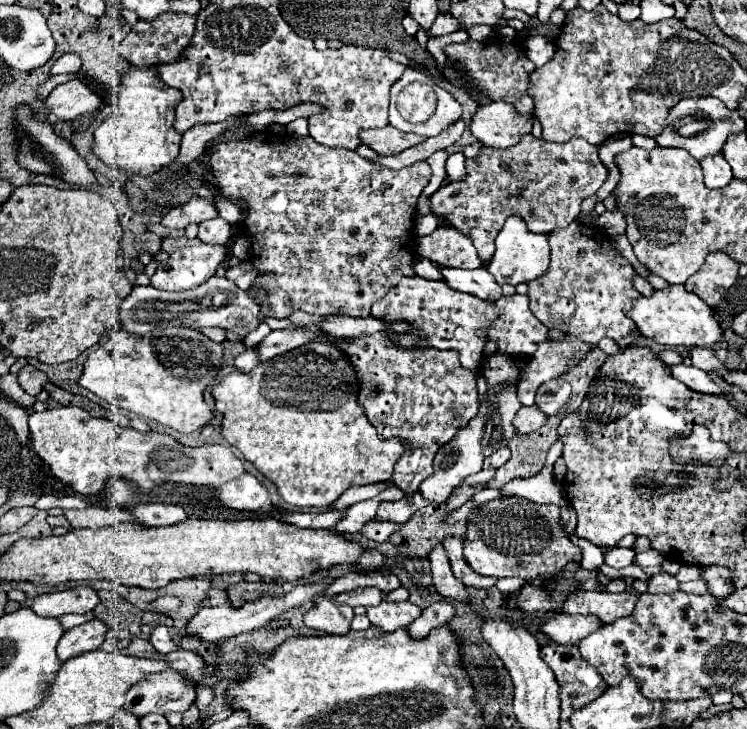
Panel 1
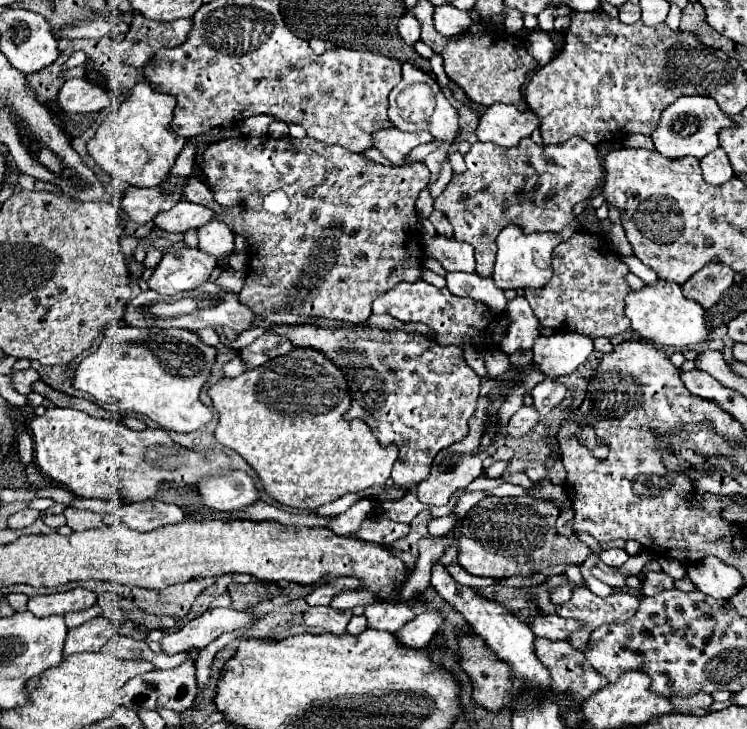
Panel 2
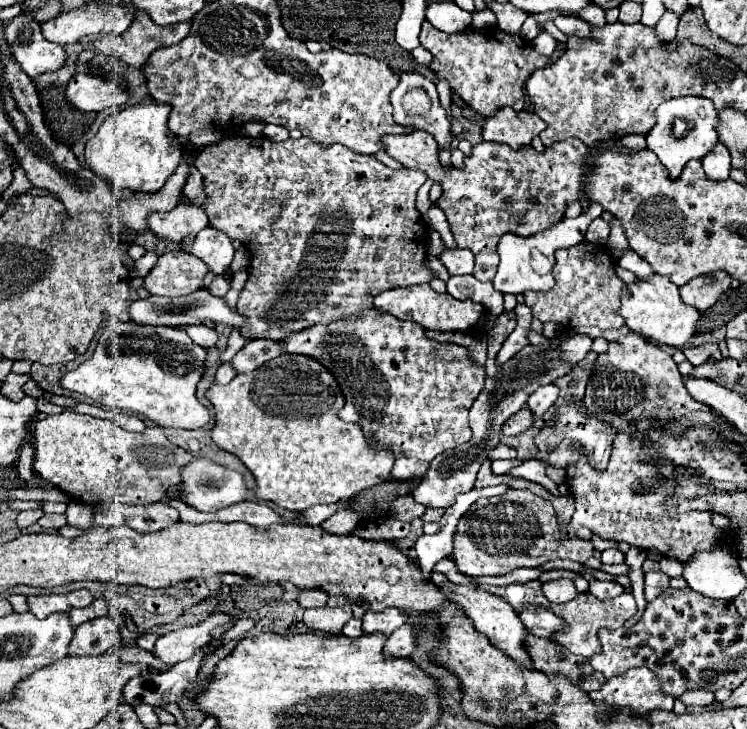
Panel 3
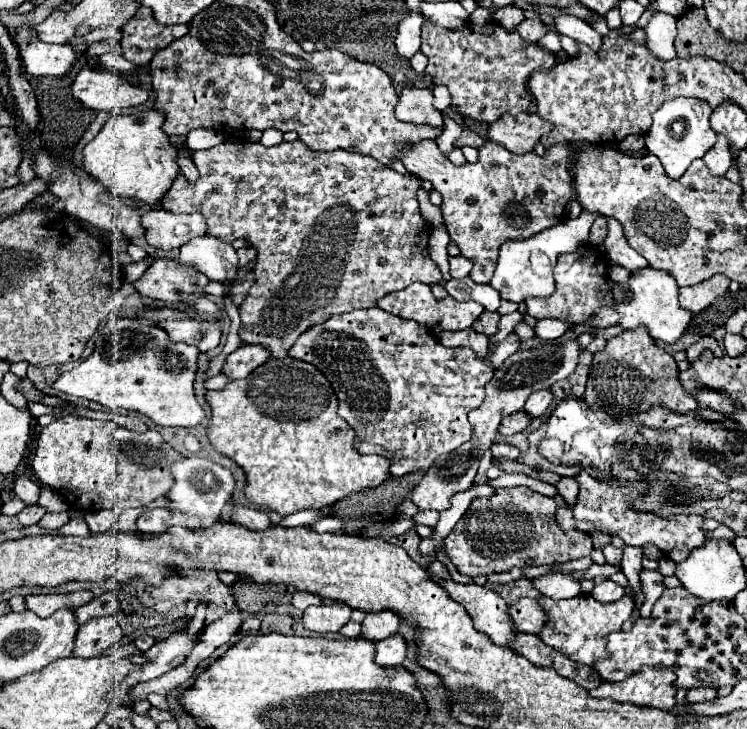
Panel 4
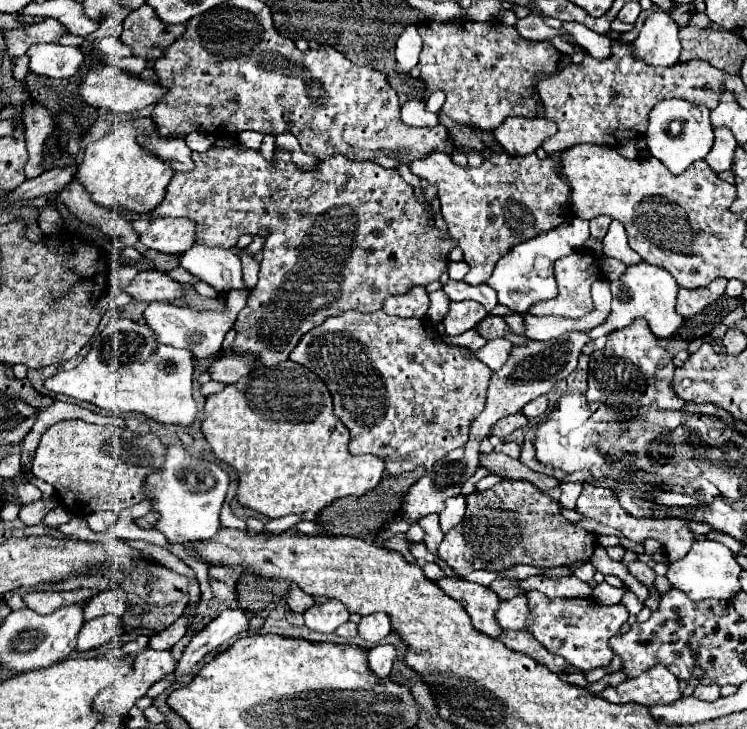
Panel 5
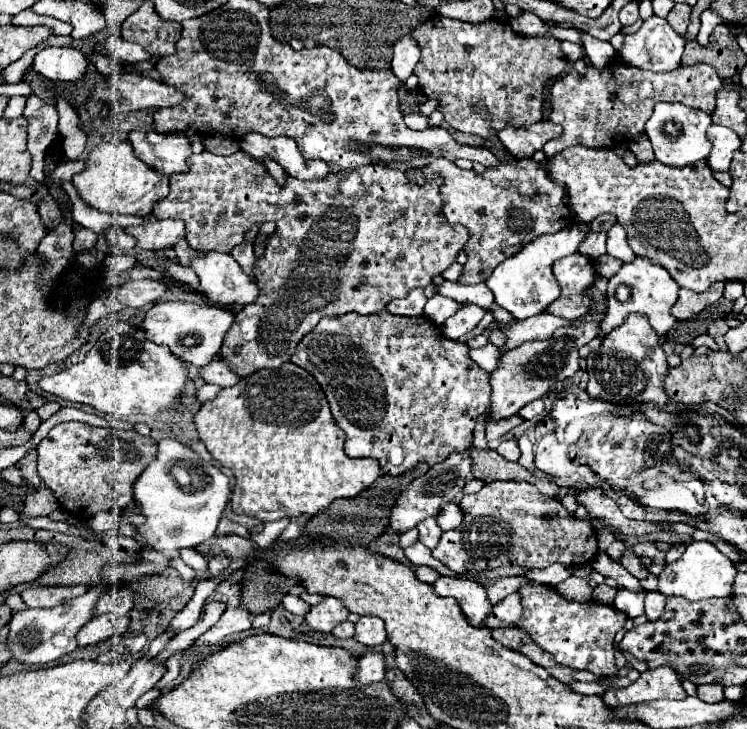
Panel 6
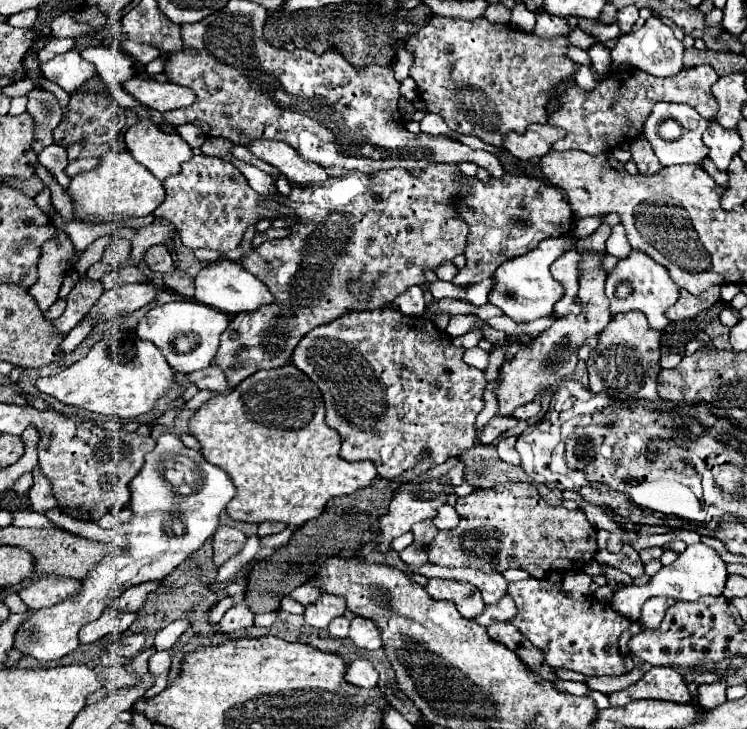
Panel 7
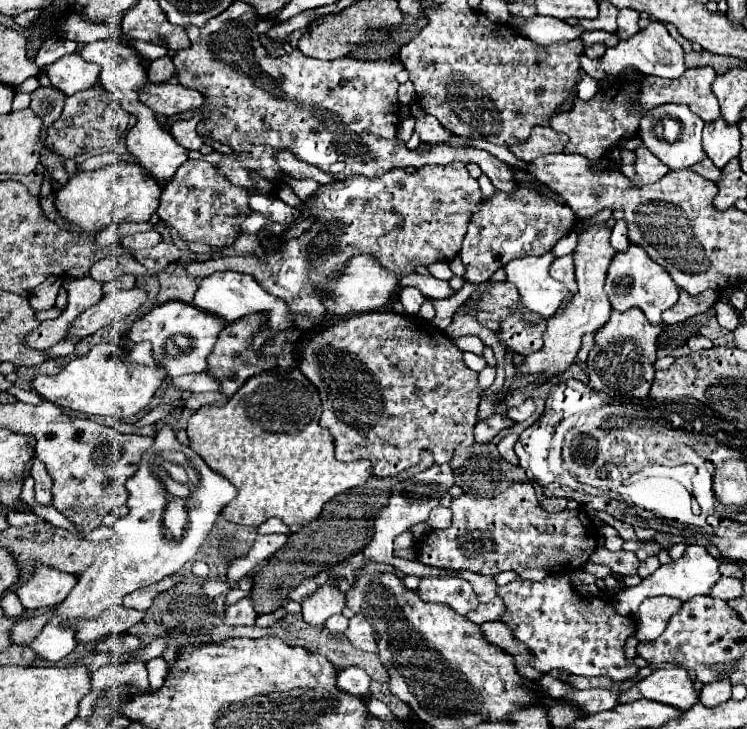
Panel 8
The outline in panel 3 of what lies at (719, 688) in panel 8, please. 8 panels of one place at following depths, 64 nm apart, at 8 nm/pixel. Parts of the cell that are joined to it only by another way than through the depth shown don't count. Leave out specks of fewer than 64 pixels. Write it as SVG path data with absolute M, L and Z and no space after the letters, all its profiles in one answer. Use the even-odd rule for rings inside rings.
M698 688L698 690L688 690L680 696L680 700L686 706L704 706L706 702L714 702L714 690L710 688Z

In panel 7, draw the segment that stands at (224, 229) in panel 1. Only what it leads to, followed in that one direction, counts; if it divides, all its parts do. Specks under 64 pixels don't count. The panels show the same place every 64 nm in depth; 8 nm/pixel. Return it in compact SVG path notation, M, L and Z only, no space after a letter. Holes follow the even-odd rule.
M220 258L216 262L212 262L210 266L202 268L196 276L196 294L194 294L194 300L204 304L204 306L210 306L210 308L216 308L228 316L236 316L240 312L250 312L250 310L258 310L260 306L266 306L266 304L272 304L274 298L272 294L264 288L264 284L248 274L246 270L240 270L236 262L230 262L228 258Z

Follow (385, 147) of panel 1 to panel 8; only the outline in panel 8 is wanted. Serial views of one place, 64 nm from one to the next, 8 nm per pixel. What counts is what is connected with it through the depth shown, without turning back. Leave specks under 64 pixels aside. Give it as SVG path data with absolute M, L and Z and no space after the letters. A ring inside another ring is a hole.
M518 186L512 196L496 192L490 200L482 200L480 212L476 212L468 224L468 234L462 242L460 258L466 266L464 278L452 278L448 284L454 292L462 288L464 282L482 284L492 278L492 274L508 264L510 260L524 256L542 256L550 252L556 242L574 228L576 216L566 204L556 204L554 200Z

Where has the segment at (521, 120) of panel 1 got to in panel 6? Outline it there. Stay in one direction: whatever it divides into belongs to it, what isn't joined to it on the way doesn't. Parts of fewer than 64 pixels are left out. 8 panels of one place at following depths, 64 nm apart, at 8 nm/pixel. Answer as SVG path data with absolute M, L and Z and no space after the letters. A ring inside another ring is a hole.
M542 120L542 122L536 122L532 126L524 126L524 128L508 126L508 128L500 130L498 138L512 156L532 158L534 152L542 150L548 140L558 138L560 134L562 134L560 126L552 124L550 120Z

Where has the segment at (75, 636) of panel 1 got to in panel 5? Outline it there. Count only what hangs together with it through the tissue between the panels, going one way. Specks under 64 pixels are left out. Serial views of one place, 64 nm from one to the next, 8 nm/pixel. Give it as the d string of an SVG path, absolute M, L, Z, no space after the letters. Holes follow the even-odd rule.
M104 614L94 620L88 620L80 634L78 634L78 652L86 652L92 648L98 648L102 644L108 644L112 638L122 634L122 618L116 614Z

